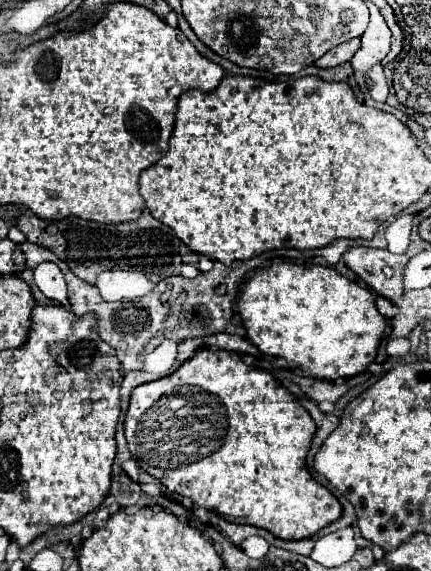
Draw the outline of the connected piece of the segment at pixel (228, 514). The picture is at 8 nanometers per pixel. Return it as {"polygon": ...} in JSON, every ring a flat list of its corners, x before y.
{"polygon":[[202,348,170,376,134,388,124,434,132,458,144,472,158,478,170,492,190,498,194,506,212,510,228,522,252,524,282,540,304,540,342,514,338,498,306,470,306,456,316,434,314,420,272,374,246,366,236,352]]}

